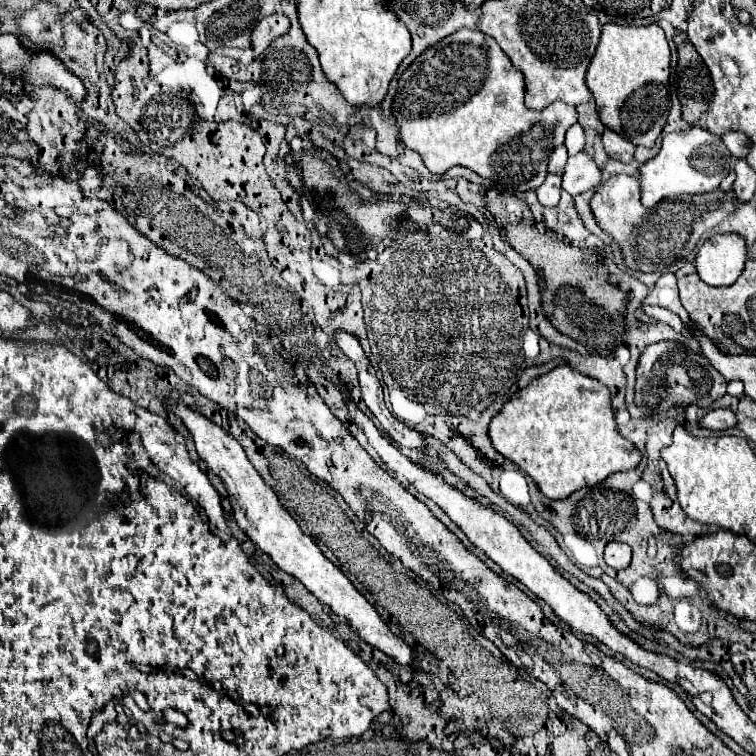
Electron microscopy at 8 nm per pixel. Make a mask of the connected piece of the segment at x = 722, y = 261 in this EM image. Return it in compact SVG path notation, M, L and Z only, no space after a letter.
M737 234L711 236L697 252L695 270L709 286L731 286L747 260L747 246Z

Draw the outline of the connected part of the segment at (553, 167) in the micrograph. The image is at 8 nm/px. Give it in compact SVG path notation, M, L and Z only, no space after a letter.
M557 146L557 150L551 154L551 160L549 160L549 172L563 174L565 162L567 162L567 150L565 150L565 146Z

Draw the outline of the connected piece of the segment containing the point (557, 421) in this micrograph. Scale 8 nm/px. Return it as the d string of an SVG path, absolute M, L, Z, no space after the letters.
M567 364L537 376L529 386L517 390L513 398L493 416L489 424L489 440L501 456L525 470L535 480L537 488L551 500L563 500L579 488L595 486L607 476L621 470L631 470L641 462L639 450L617 432L609 388L575 372Z

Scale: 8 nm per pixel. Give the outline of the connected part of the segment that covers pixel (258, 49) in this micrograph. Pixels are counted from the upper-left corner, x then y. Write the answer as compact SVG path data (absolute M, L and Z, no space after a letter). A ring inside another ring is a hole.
M273 14L263 18L255 28L253 28L253 38L251 38L251 48L255 58L279 36L283 36L289 30L289 18L285 14Z

